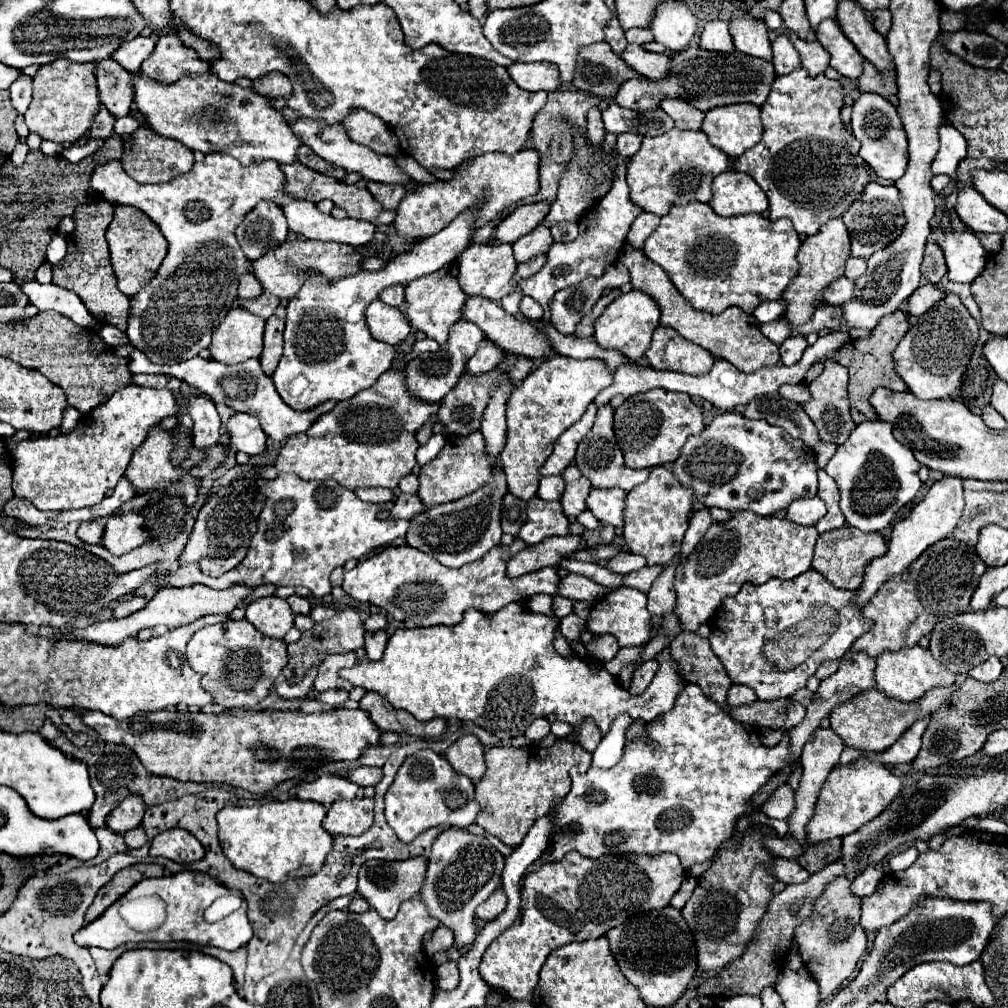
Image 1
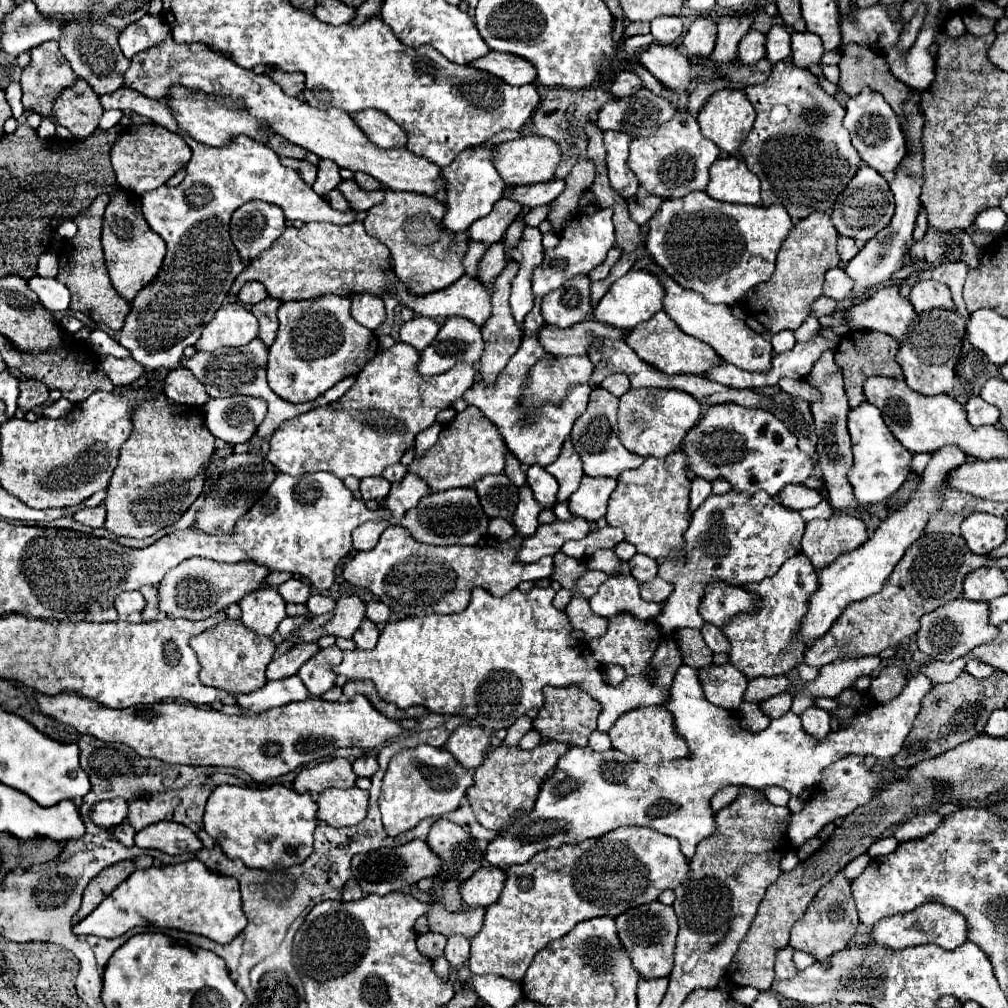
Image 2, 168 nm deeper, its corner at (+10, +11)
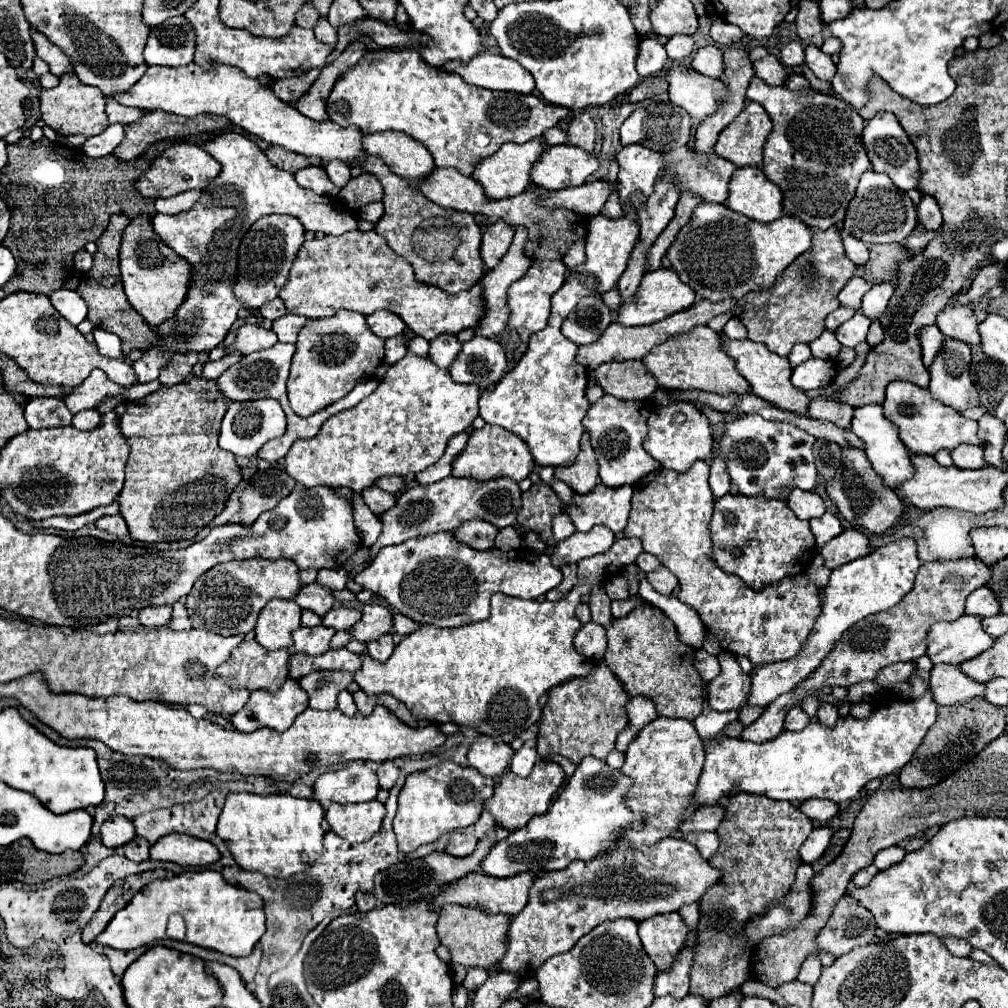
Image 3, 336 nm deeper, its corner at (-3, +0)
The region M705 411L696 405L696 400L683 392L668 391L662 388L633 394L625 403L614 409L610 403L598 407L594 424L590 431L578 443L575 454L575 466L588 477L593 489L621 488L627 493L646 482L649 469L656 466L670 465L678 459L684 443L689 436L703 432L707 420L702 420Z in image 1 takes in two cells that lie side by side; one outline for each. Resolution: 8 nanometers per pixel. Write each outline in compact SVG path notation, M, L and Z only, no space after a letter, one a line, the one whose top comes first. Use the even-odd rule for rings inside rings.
M653 388L627 397L625 403L619 405L614 413L616 441L622 449L626 466L635 469L652 469L673 463L680 456L687 438L703 432L707 420L702 420L702 414L705 415L705 411L696 405L696 400L683 392Z
M610 403L598 407L592 428L578 443L574 463L578 470L588 477L593 489L618 487L629 493L633 488L638 487L638 485L648 480L650 471L649 469L635 469L626 466L622 449L616 441L614 413L615 409Z

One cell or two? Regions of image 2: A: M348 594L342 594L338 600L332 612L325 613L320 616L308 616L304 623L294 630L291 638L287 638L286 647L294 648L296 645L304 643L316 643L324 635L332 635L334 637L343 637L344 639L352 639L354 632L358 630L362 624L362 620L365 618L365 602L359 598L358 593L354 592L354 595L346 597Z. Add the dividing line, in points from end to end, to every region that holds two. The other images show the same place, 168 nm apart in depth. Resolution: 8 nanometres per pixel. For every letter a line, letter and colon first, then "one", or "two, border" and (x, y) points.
A: one

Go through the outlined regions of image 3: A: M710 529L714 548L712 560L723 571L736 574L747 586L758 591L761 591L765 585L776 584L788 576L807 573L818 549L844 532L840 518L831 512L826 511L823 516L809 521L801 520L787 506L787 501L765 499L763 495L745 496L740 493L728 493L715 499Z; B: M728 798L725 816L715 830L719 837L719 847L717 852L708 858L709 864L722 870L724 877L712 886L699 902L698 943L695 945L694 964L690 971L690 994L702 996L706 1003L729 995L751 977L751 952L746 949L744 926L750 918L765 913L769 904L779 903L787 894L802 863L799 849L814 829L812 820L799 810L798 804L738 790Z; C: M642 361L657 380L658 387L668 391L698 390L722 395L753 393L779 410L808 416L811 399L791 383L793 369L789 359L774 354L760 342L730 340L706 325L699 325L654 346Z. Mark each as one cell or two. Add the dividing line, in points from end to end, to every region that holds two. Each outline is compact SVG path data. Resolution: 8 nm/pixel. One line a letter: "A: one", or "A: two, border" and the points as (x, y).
A: two, border (809, 521), (809, 528), (817, 549)
B: one
C: two, border (721, 334), (720, 340), (723, 348), (735, 363), (736, 369), (748, 383), (752, 392)

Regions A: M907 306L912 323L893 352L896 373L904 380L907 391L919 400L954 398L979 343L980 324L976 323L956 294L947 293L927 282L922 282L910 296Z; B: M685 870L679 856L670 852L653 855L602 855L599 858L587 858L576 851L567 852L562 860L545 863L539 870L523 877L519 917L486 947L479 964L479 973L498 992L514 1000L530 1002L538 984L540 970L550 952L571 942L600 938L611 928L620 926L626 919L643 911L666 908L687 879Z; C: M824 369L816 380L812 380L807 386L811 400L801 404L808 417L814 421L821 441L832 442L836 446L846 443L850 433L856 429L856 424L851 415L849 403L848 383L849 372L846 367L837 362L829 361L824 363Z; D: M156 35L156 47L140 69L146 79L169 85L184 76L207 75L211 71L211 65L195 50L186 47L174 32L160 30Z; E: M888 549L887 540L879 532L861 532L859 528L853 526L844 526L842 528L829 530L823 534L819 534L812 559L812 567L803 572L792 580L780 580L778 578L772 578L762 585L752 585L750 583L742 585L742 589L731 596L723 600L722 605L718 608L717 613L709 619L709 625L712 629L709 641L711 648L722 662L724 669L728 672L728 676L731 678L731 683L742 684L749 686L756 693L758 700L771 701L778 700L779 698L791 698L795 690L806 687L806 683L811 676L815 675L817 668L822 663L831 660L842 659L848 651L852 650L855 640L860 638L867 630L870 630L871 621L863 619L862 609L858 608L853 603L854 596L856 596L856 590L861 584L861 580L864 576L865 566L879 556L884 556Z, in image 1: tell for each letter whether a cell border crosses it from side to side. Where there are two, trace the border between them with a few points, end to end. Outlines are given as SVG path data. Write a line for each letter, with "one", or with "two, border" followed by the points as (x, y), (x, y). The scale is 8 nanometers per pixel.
A: two, border (946, 292), (924, 314), (911, 318)
B: one
C: one
D: one
E: two, border (811, 567), (819, 571), (835, 587), (855, 590)

